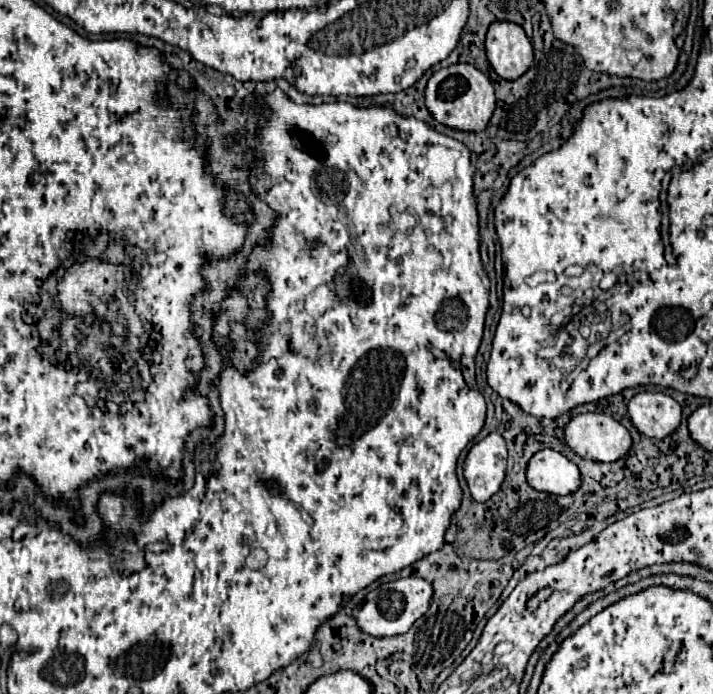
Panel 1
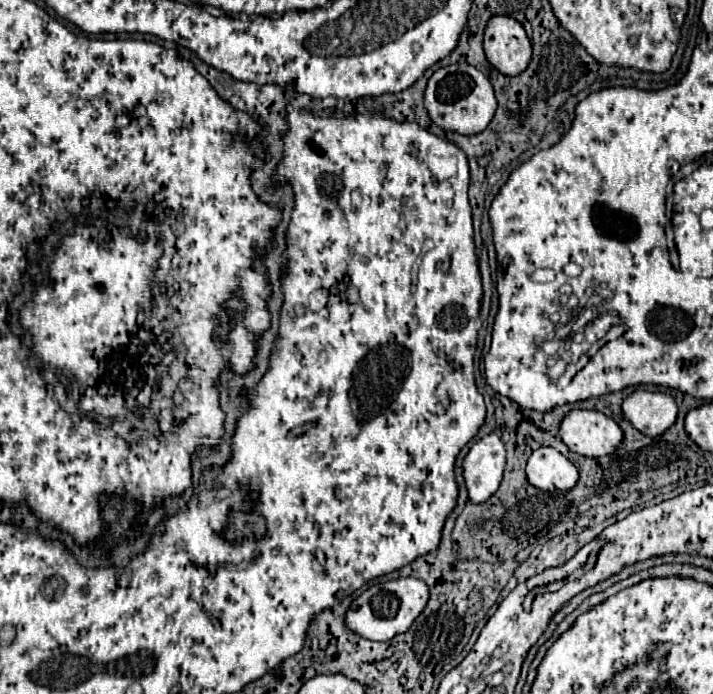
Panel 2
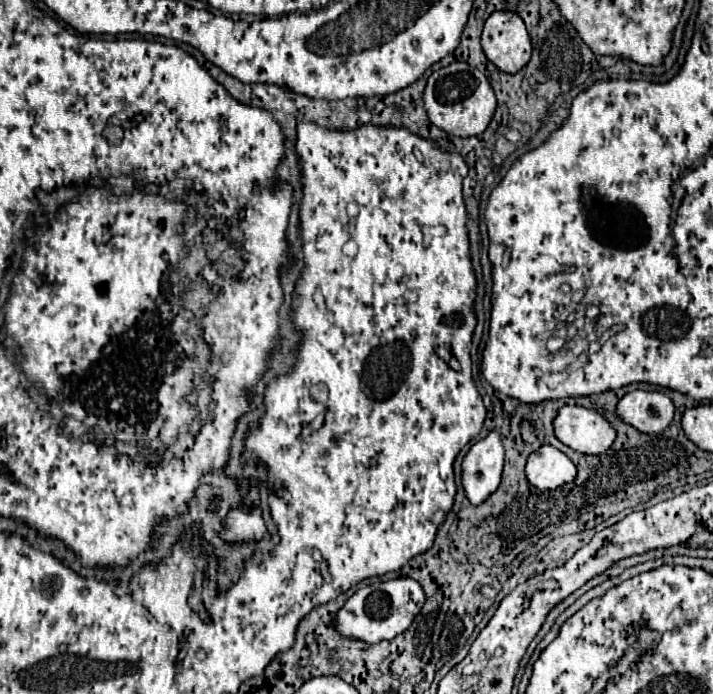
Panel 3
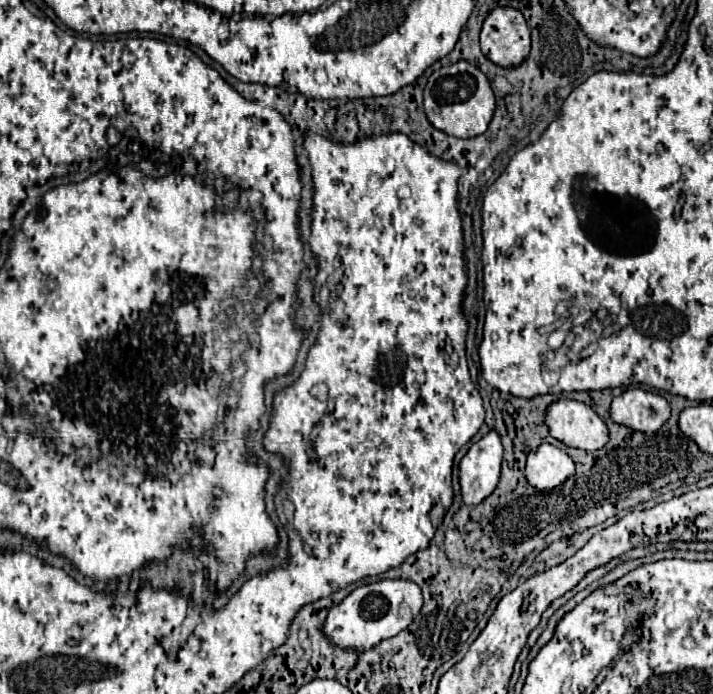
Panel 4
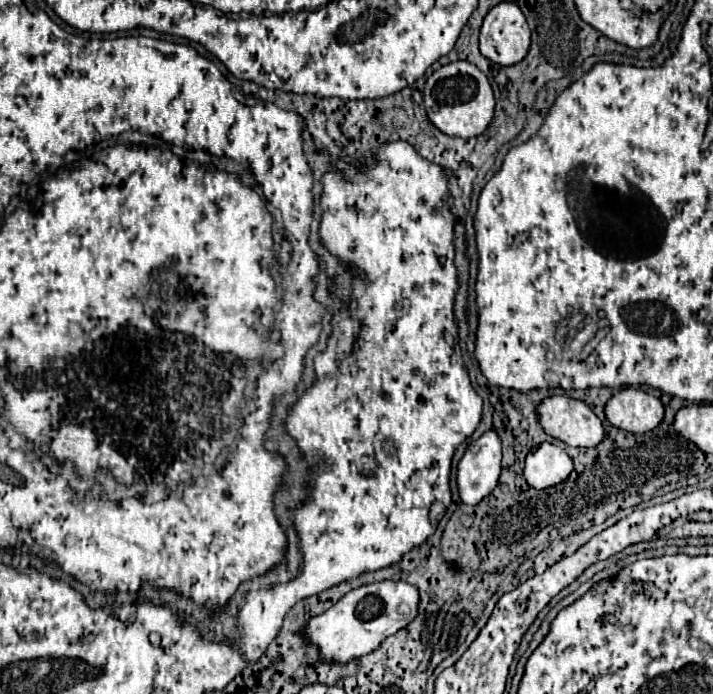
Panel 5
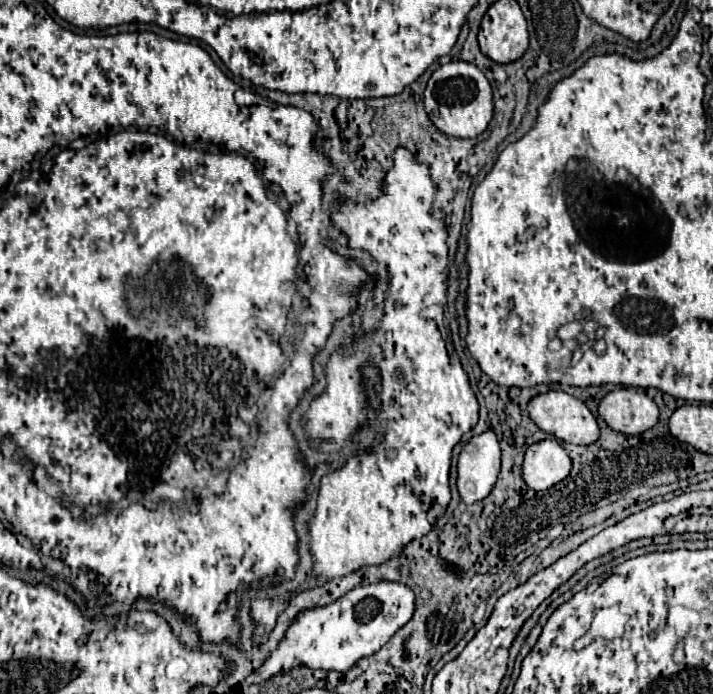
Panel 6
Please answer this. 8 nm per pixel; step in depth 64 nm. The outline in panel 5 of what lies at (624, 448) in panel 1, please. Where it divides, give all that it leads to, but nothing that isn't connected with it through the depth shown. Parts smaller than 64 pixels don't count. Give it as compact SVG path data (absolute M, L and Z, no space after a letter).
M550 396L542 400L538 414L546 434L568 446L594 448L604 440L600 418L582 400L568 396Z

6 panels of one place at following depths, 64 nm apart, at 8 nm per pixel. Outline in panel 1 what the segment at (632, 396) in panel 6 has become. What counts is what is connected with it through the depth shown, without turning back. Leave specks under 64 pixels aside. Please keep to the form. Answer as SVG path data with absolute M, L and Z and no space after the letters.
M640 392L628 402L628 414L640 434L648 438L666 438L682 422L680 404L664 392Z

